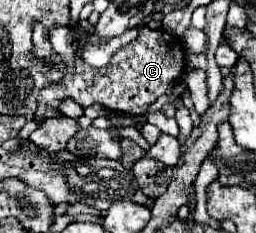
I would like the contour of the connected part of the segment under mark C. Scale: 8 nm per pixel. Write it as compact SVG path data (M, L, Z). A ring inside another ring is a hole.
M33 24L33 56L39 58L43 64L57 66L63 72L63 76L61 76L61 80L57 84L47 84L45 88L41 88L39 108L35 112L35 120L37 120L39 126L45 122L47 110L49 108L59 110L61 102L67 100L67 98L73 98L83 108L87 108L91 104L101 104L103 108L119 112L119 114L143 116L145 110L161 94L165 94L165 90L185 70L185 52L183 52L183 46L181 46L179 38L169 36L163 30L151 30L147 26L139 30L139 36L133 42L129 42L123 48L119 48L111 56L111 60L109 60L107 66L93 68L93 66L87 66L81 58L75 58L75 68L71 72L71 70L65 68L63 60L53 50L45 26L43 24Z

